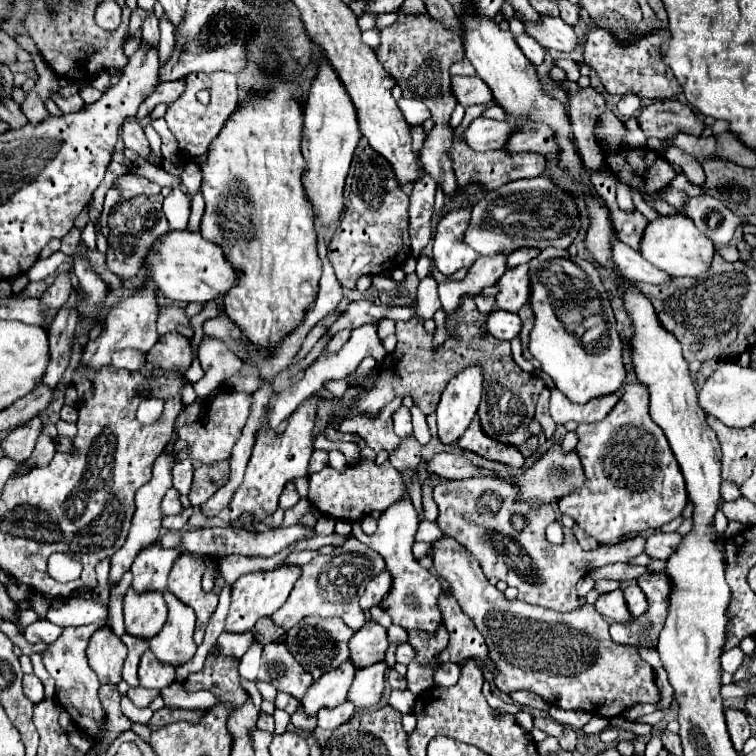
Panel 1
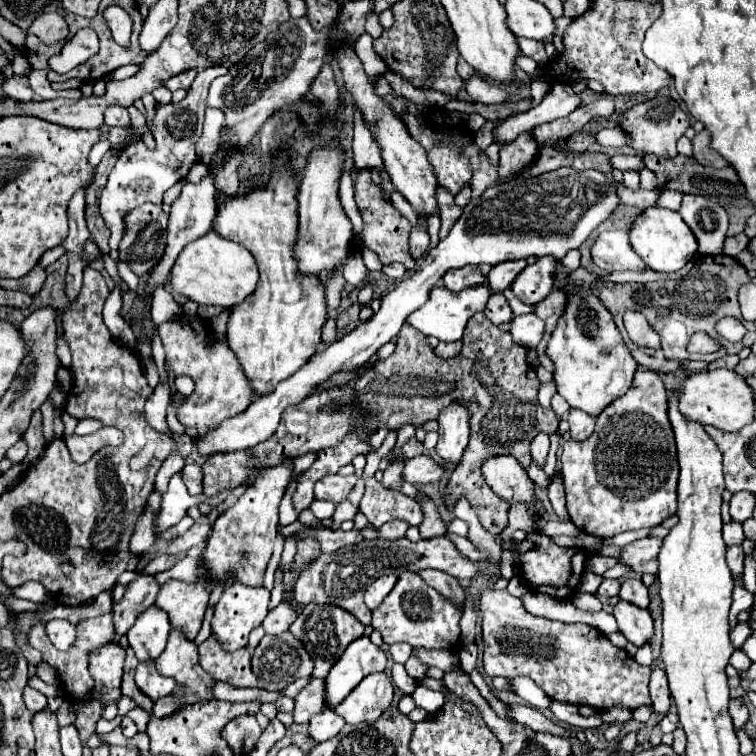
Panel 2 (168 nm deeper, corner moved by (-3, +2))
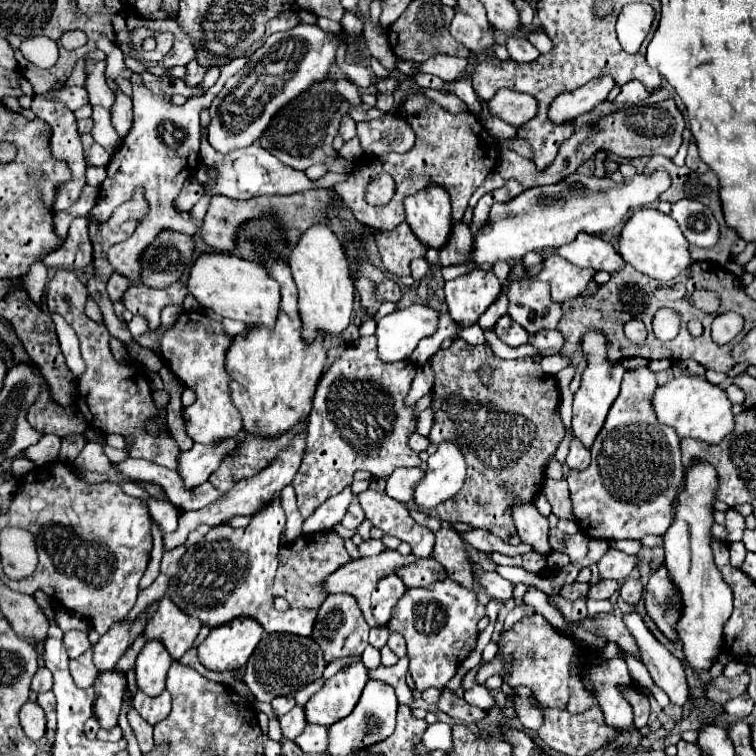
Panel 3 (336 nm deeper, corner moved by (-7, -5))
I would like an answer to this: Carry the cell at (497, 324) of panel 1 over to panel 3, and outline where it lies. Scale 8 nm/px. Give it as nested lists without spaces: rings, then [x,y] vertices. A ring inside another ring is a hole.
[[[541,331],[539,335],[531,335],[529,343],[537,347],[541,355],[557,355],[565,345],[565,337],[559,331]]]

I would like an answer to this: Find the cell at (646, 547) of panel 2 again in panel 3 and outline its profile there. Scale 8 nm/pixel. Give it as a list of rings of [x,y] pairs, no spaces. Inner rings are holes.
[[[609,549],[609,551],[597,561],[597,567],[599,567],[599,575],[601,575],[603,579],[623,581],[623,579],[627,579],[629,573],[637,567],[637,557],[625,555],[623,551],[617,551],[617,549]]]

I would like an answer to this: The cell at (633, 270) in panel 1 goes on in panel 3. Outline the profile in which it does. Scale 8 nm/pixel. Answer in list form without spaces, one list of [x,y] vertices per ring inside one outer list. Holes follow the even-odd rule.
[[[583,231],[577,235],[575,241],[557,249],[545,249],[541,253],[543,259],[547,259],[549,255],[559,255],[577,267],[595,267],[597,271],[607,273],[613,273],[623,265],[621,255],[613,249],[611,243]]]

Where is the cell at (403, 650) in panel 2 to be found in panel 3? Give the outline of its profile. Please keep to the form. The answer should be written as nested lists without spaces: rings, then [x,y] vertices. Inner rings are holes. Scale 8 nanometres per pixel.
[[[391,633],[391,635],[389,635],[387,647],[389,647],[397,657],[403,657],[403,655],[405,655],[405,639],[403,639],[399,633]]]

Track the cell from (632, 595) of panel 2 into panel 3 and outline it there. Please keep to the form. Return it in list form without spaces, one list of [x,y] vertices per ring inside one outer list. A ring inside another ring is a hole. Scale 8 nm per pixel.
[[[625,579],[619,593],[621,593],[621,597],[623,597],[629,605],[635,605],[635,603],[641,599],[643,585],[641,585],[639,579]]]

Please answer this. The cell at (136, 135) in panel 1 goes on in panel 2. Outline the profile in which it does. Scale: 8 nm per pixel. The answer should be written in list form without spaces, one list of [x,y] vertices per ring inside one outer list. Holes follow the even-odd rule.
[[[111,106],[111,108],[107,108],[107,112],[105,112],[105,124],[107,124],[107,126],[123,126],[123,128],[129,128],[129,126],[131,126],[129,112],[127,112],[125,108]]]

